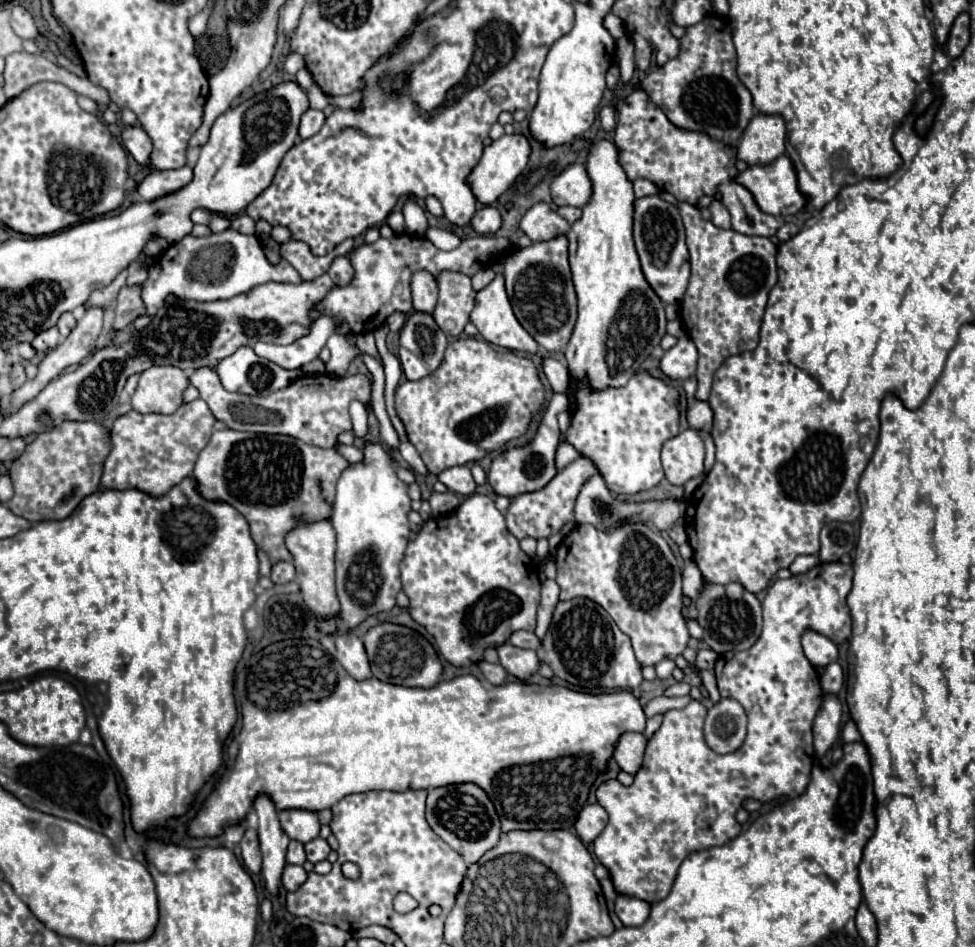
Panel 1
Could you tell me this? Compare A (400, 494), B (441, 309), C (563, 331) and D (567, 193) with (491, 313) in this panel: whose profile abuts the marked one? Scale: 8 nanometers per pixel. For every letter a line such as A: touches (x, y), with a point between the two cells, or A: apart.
A: apart
B: touches (473, 307)
C: touches (513, 309)
D: apart

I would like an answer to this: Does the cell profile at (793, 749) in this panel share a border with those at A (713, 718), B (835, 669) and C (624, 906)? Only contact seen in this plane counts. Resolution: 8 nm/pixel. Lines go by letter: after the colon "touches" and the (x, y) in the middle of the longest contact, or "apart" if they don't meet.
A: touches (746, 728)
B: touches (821, 685)
C: touches (636, 897)

